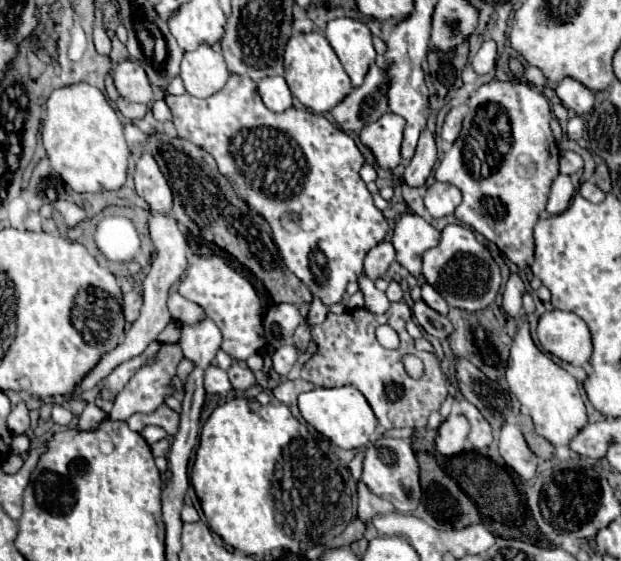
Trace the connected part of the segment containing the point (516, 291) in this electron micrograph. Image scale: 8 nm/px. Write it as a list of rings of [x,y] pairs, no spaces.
[[[511,274],[507,280],[507,286],[503,290],[503,310],[507,316],[519,318],[519,314],[523,310],[523,304],[521,304],[523,294],[525,294],[523,280],[519,278],[519,274]]]

